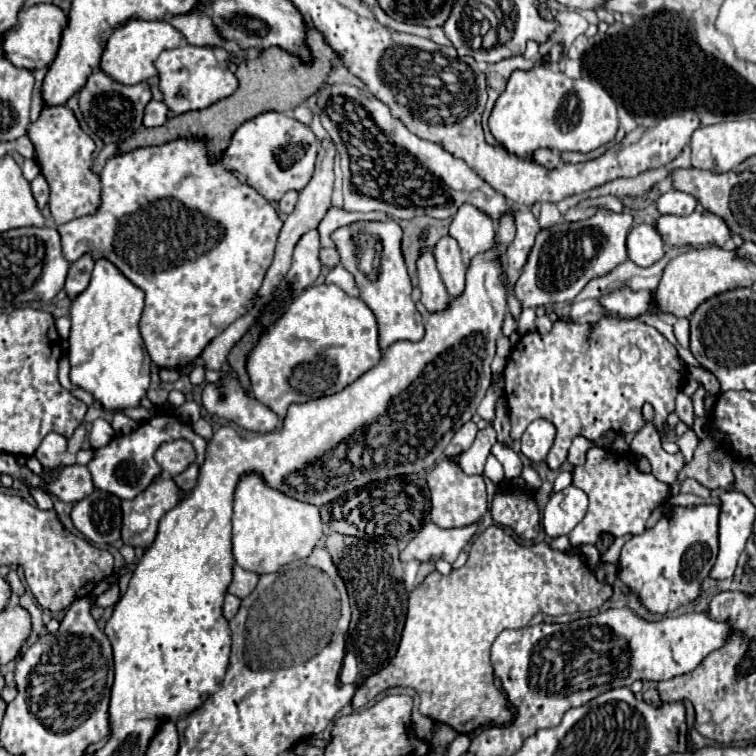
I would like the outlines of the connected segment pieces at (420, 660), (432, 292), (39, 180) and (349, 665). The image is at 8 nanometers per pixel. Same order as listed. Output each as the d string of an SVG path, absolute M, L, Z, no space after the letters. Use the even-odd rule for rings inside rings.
M502 485L496 489L492 499L492 519L494 527L488 527L474 539L474 547L470 549L468 563L462 569L454 569L450 575L442 575L438 571L430 573L408 598L406 625L400 639L400 647L392 663L370 675L356 691L352 705L364 707L370 699L390 687L412 687L422 699L422 715L446 723L458 733L472 733L482 725L506 725L512 721L512 711L504 693L494 685L494 669L490 663L490 647L494 639L504 629L520 629L530 623L536 613L544 615L562 615L576 611L592 611L598 609L604 601L612 597L612 585L598 581L590 571L586 559L574 551L556 551L548 543L536 543L530 547L518 545L512 537L508 537L502 527L510 527L522 539L536 539L540 533L540 511L536 507L534 495L528 489L518 489L514 485Z
M422 249L422 255L418 259L418 279L420 279L420 291L422 291L422 303L428 313L440 313L450 305L450 295L438 275L436 261L432 251Z
M38 175L30 185L32 185L32 195L34 195L36 203L38 203L38 209L44 209L46 203L48 203L48 195L50 195L46 179L42 175Z
M346 653L344 665L342 665L342 673L340 673L340 683L354 683L356 681L356 657L352 653Z

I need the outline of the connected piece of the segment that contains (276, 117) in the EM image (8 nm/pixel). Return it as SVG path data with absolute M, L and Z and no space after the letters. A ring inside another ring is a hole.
M264 113L244 125L240 125L232 137L232 143L222 159L222 165L230 171L238 171L246 177L246 183L254 187L270 203L280 201L280 197L294 189L300 191L308 185L314 171L314 161L320 141L300 121L284 113Z

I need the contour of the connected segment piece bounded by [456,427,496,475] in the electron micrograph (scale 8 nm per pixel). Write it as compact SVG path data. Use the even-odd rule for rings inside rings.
M486 427L482 431L478 431L472 447L468 451L460 453L458 459L456 459L466 475L482 475L486 457L488 457L488 453L490 453L494 443L496 443L494 427Z

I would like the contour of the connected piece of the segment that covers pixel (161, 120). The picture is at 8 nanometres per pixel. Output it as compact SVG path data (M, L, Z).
M152 101L146 107L146 115L144 115L144 127L160 127L164 125L168 119L168 107L160 101Z

